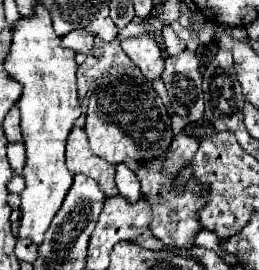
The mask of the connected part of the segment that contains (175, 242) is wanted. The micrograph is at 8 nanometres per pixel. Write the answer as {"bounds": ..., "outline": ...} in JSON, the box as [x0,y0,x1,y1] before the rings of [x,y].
{"bounds":[137,160,203,250],"outline":[[[147,160],[137,170],[141,190],[151,200],[151,210],[153,210],[153,222],[151,222],[149,230],[153,232],[155,238],[159,238],[165,244],[165,248],[177,248],[177,250],[191,248],[193,236],[201,230],[199,218],[197,218],[197,210],[203,206],[203,200],[199,198],[201,188],[197,188],[195,184],[189,182],[187,190],[183,194],[177,194],[171,190],[171,182],[175,176],[161,174],[159,168],[161,168],[161,160]]]}

